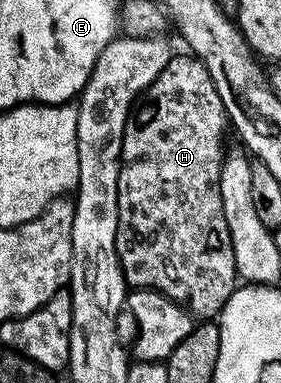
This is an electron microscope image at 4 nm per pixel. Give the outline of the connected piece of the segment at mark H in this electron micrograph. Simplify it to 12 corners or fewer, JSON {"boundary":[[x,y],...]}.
{"boundary":[[176,54],[128,119],[117,257],[199,321],[237,286],[229,120]]}

